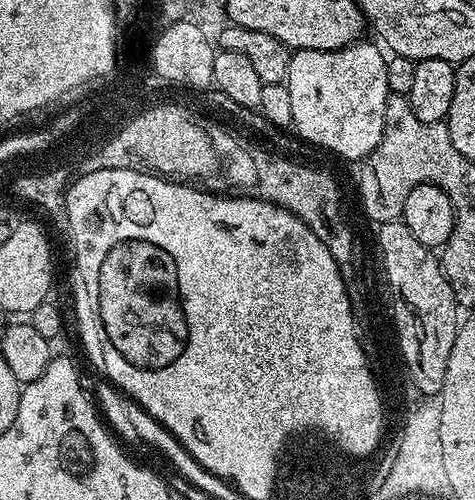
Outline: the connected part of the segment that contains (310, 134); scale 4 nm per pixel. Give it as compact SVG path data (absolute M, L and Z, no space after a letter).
M358 41L338 51L294 50L289 56L287 86L291 93L291 117L293 127L309 143L334 151L345 159L368 159L383 137L383 113L391 94L387 85L386 56L376 42Z

